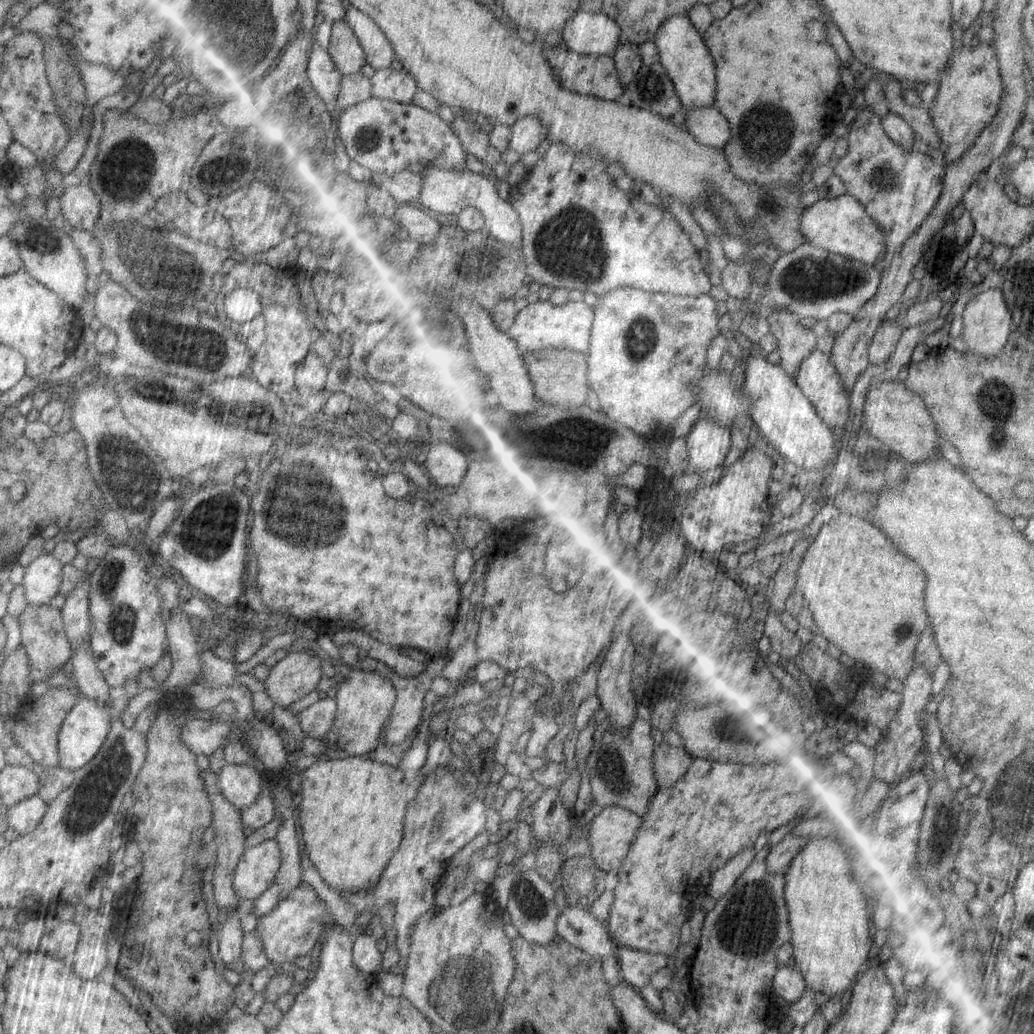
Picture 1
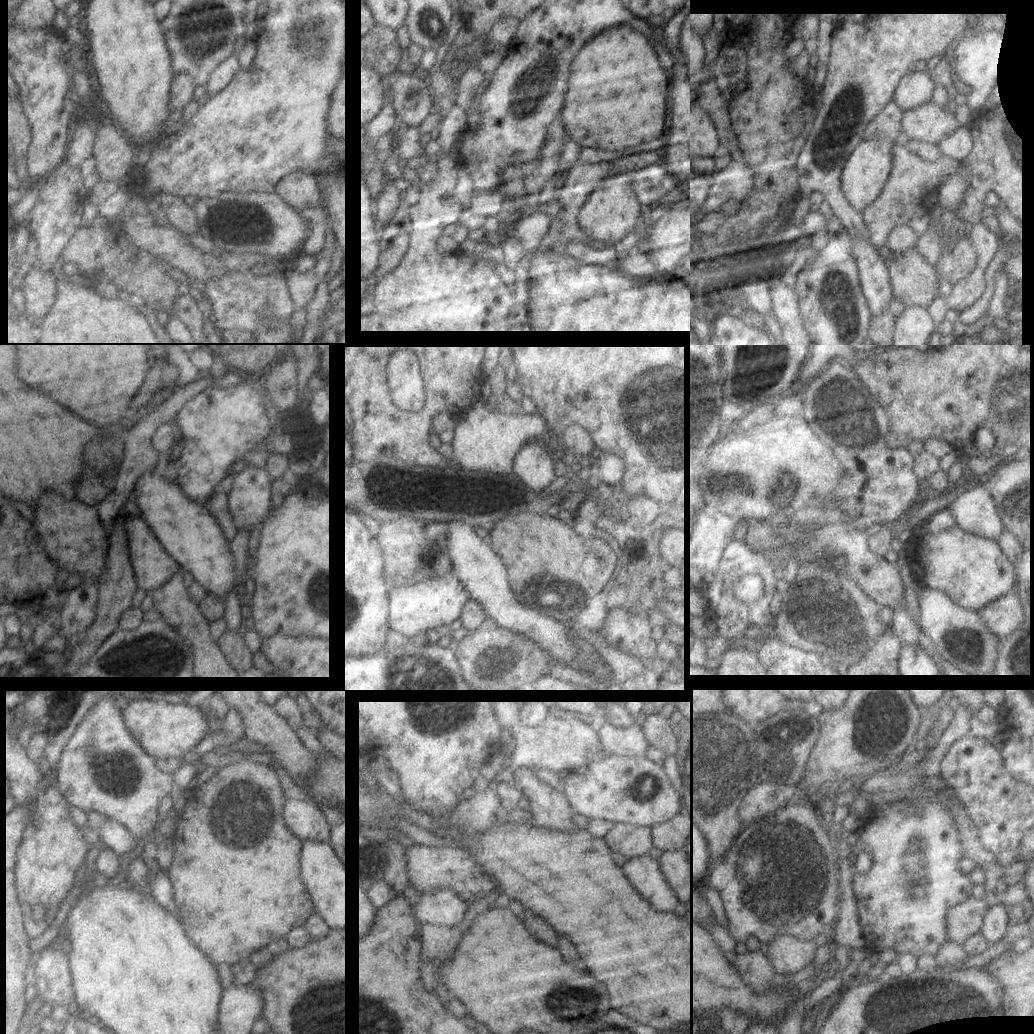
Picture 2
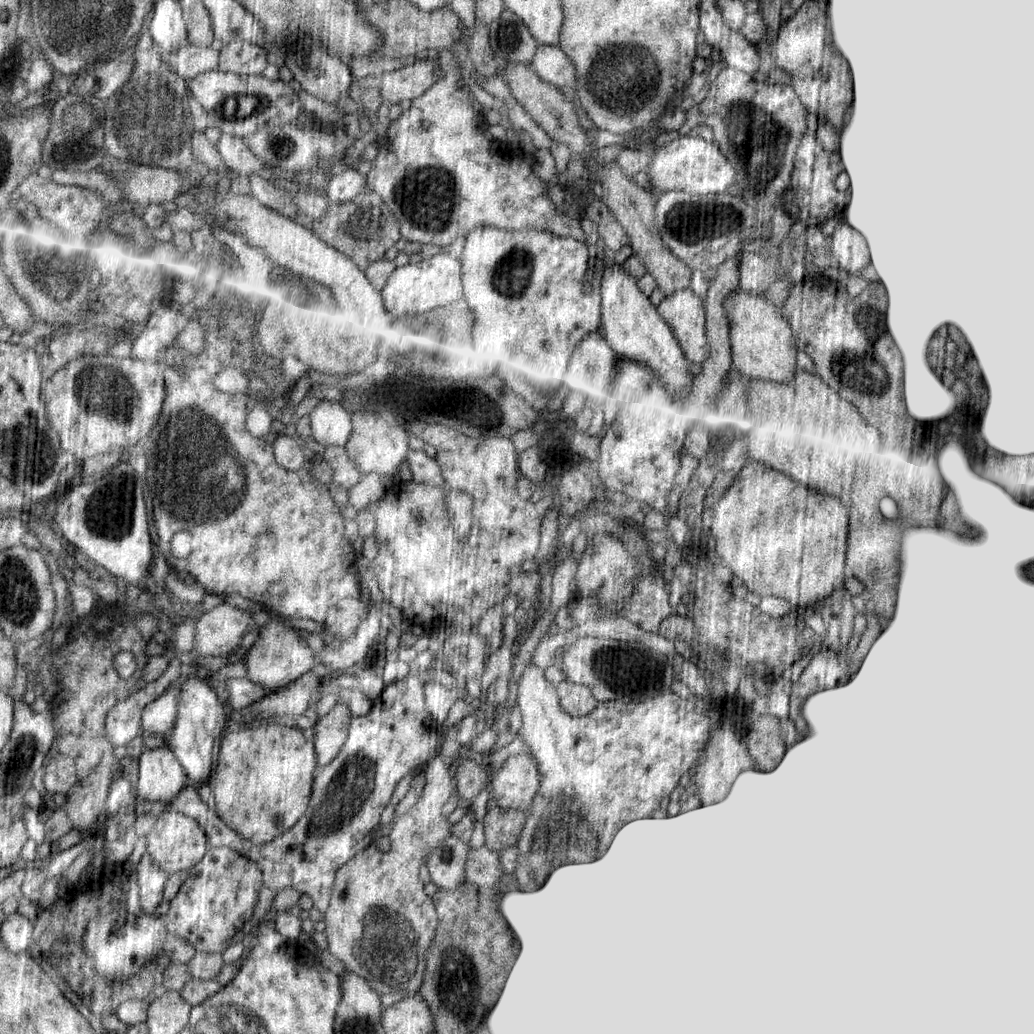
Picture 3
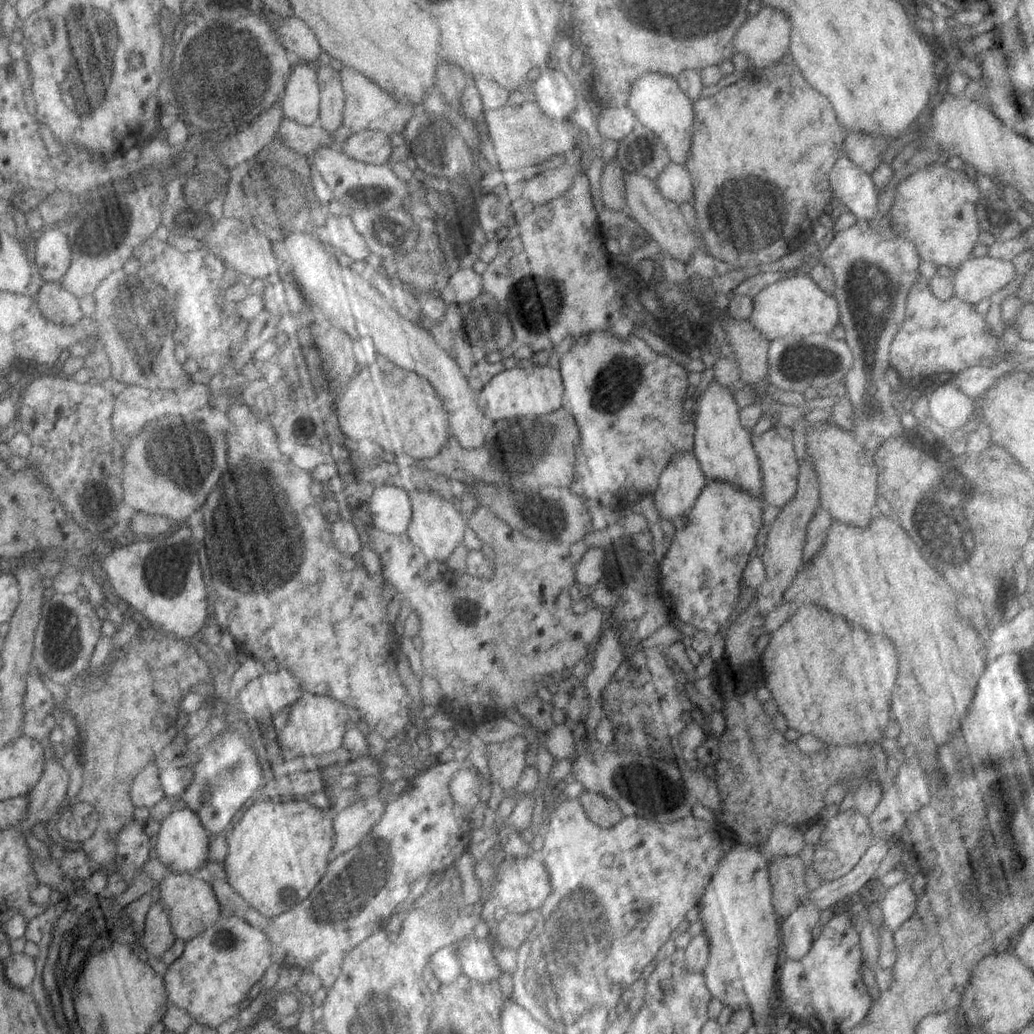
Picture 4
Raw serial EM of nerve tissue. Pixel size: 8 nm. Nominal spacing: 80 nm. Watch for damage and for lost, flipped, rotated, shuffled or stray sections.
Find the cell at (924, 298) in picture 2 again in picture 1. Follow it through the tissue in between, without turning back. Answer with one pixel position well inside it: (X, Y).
(43, 631)

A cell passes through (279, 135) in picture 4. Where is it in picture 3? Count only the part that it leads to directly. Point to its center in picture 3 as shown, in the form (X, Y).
(188, 60)

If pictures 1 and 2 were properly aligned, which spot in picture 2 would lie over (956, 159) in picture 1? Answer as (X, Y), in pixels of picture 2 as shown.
(49, 803)

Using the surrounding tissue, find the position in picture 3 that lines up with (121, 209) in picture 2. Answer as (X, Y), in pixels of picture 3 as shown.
(755, 689)

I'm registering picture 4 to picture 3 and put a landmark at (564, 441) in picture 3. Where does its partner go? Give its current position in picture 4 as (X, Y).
(623, 557)

